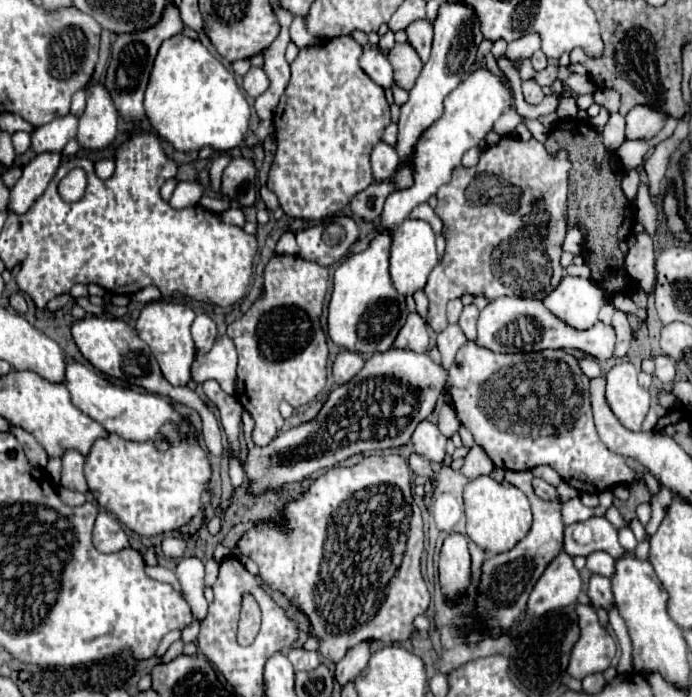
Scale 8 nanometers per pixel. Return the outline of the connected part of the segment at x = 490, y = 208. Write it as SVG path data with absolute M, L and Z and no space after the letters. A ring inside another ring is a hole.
M501 138L497 144L485 148L475 168L455 168L453 180L439 188L437 192L437 216L445 224L447 250L443 262L439 262L429 274L425 294L429 298L427 324L441 332L447 326L445 306L453 298L463 294L485 296L495 300L499 296L523 296L543 300L553 292L561 278L563 268L559 264L561 244L567 232L567 172L571 170L571 160L567 150L557 154L547 154L545 146L535 138L523 142L519 138ZM481 176L493 176L497 188L473 188Z

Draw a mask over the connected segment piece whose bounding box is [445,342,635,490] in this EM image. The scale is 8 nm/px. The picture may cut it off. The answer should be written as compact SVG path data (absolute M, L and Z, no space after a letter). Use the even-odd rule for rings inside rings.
M467 342L459 348L449 368L445 390L453 400L459 422L473 434L475 442L497 468L531 470L547 464L577 490L605 490L613 484L631 484L635 480L625 460L609 452L599 440L587 376L583 372L563 370L563 350L497 354L481 348L477 342ZM503 368L517 368L517 372L497 376ZM487 380L493 380L493 384L483 384L483 392L481 382Z

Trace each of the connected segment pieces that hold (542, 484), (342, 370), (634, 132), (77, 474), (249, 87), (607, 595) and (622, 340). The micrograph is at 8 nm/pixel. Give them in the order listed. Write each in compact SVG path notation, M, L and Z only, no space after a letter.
M533 478L533 488L535 488L535 494L541 498L541 500L559 500L557 496L557 488L547 484L545 480L541 478Z
M349 350L339 352L339 356L333 362L335 384L349 382L363 366L365 366L365 360L363 360L363 356L359 352L349 352Z
M635 106L627 116L625 136L627 140L651 140L665 124L665 114L651 110L649 106Z
M69 450L63 456L63 474L61 474L61 486L69 488L69 490L77 490L87 494L87 482L83 476L83 456L77 450Z
M251 68L251 70L243 76L243 90L245 90L251 98L261 96L267 88L269 88L269 78L265 76L263 68Z
M593 574L589 580L589 590L587 590L591 604L595 608L605 608L609 610L609 606L613 604L613 592L611 592L611 580L601 576L601 574Z
M615 310L615 314L613 314L613 330L617 334L617 344L615 344L613 356L623 358L627 354L627 350L629 350L629 344L631 344L631 326L629 326L629 320L627 320L625 312Z

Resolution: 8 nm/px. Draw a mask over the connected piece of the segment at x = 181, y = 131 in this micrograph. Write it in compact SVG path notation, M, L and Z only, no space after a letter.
M183 34L165 40L159 48L145 92L145 112L157 134L181 152L199 152L203 148L229 152L237 148L249 130L251 116L233 72L209 54L199 40Z

